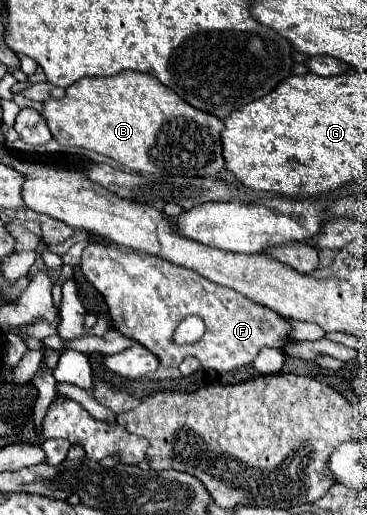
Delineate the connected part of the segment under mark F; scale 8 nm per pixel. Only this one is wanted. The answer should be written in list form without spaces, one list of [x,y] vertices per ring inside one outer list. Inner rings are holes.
[[[90,243],[82,253],[82,273],[102,293],[114,329],[144,345],[164,367],[178,367],[186,357],[194,355],[204,369],[232,371],[250,365],[262,347],[274,347],[282,355],[288,355],[286,345],[292,341],[290,323],[282,315],[266,307],[256,307],[244,295],[216,287],[216,283],[194,271],[176,267],[160,257]],[[188,315],[202,317],[206,331],[192,345],[176,345],[174,331]]]

